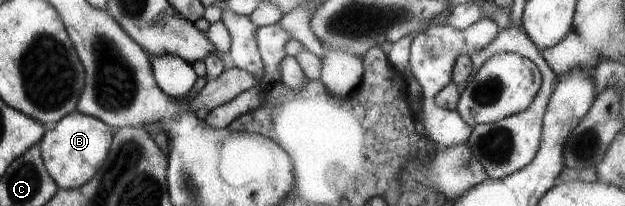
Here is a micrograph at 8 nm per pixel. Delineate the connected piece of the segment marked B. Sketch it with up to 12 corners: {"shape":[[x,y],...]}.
{"shape":[[71,112],[39,142],[59,188],[80,188],[106,159],[114,129]]}

